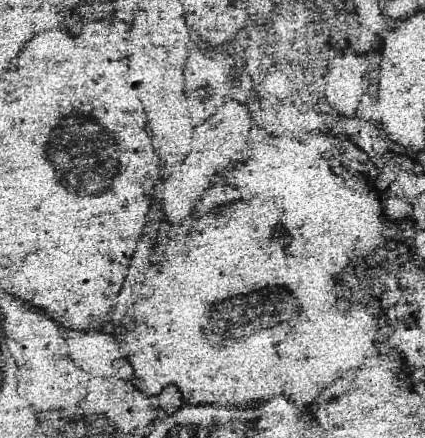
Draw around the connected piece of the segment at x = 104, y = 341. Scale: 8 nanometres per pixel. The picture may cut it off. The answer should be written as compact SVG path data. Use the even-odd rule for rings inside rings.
M84 331L76 333L68 343L70 361L78 365L84 373L98 375L104 379L130 379L132 369L126 359L122 359L116 341L108 333Z

